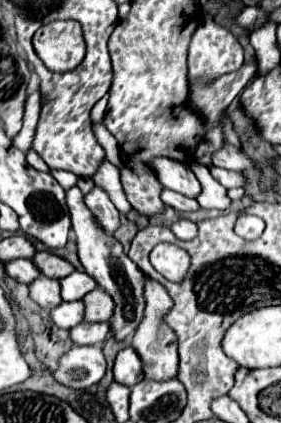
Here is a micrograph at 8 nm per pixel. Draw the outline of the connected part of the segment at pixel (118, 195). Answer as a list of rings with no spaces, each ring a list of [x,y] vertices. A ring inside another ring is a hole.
[[[104,160],[92,180],[96,186],[100,186],[110,196],[112,204],[118,208],[120,214],[126,214],[130,210],[130,202],[126,200],[126,194],[120,184],[120,170],[114,164]]]

